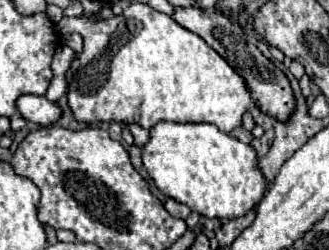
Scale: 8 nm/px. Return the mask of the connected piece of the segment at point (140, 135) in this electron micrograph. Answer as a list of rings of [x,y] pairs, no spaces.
[[[122,123],[122,127],[130,129],[130,133],[134,135],[134,139],[136,139],[136,145],[138,145],[138,147],[146,143],[146,139],[148,139],[148,131],[146,131],[146,129],[142,129],[142,127],[140,127],[140,125],[136,125],[136,123]]]

